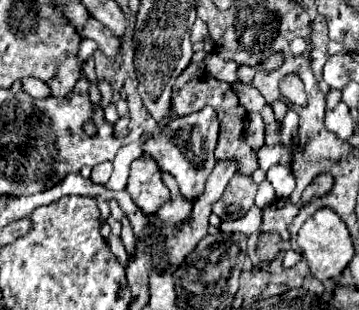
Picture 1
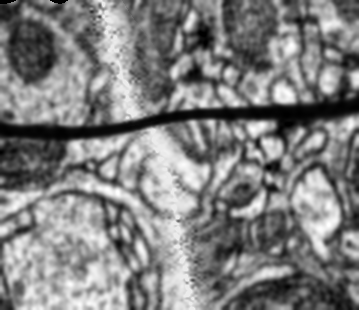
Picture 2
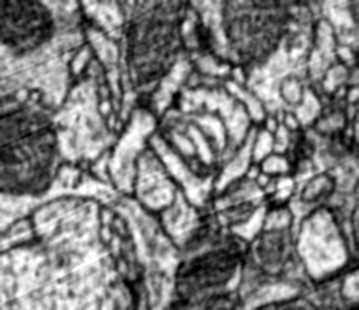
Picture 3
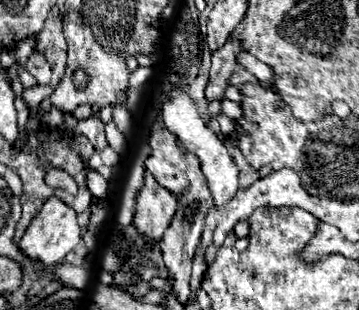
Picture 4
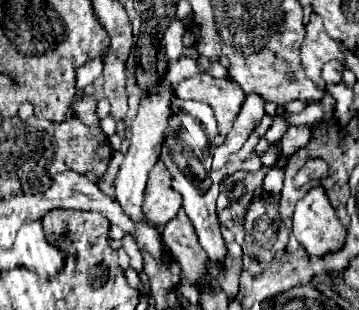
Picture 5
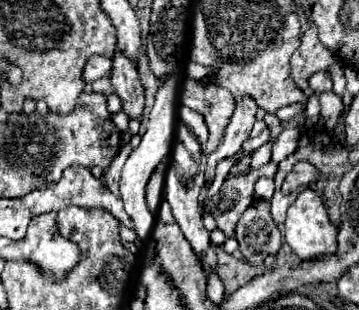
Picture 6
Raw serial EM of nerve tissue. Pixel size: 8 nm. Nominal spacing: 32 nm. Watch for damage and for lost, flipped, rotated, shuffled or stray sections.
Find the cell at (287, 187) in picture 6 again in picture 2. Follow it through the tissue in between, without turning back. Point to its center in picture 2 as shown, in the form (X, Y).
(316, 140)

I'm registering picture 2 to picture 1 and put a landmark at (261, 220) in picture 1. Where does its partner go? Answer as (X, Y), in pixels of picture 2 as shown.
(266, 201)

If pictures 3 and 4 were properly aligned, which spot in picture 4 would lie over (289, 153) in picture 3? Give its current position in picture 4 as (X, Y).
(87, 147)

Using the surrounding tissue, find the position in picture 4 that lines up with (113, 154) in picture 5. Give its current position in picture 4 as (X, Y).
(235, 140)

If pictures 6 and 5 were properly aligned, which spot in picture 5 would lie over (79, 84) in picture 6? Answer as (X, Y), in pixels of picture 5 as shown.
(71, 91)

